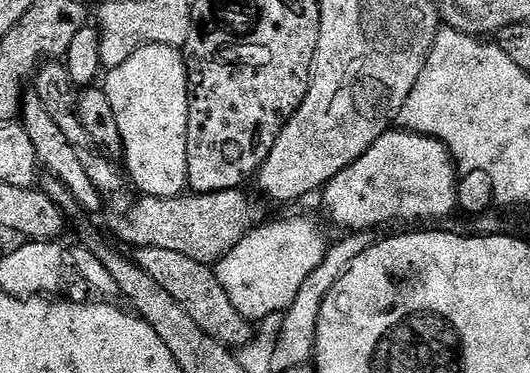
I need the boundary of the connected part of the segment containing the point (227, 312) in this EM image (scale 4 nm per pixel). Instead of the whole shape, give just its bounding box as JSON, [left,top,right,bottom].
[133,247,252,349]

